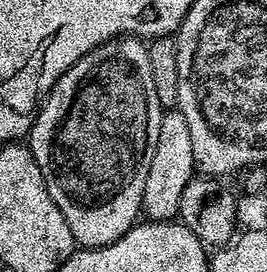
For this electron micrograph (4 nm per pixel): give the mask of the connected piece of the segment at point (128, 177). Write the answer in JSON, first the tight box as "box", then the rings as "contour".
{"box":[29,36,164,249],"contour":[[[116,36],[114,40],[106,40],[89,54],[82,56],[47,93],[40,109],[35,114],[35,125],[29,133],[29,147],[37,166],[41,166],[41,178],[45,178],[45,186],[49,190],[49,198],[57,202],[57,210],[65,214],[65,222],[69,222],[69,230],[73,230],[73,238],[80,249],[104,248],[117,242],[131,228],[134,228],[143,211],[143,195],[145,194],[145,178],[149,175],[149,162],[153,162],[153,149],[157,146],[157,134],[161,130],[161,118],[164,108],[157,98],[157,85],[153,82],[153,66],[149,66],[147,44],[138,36]]]}

